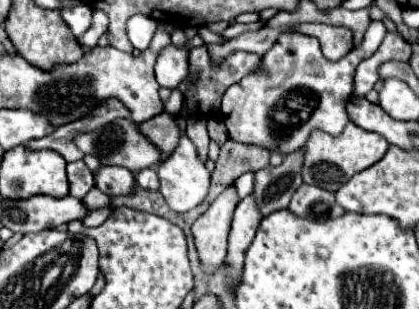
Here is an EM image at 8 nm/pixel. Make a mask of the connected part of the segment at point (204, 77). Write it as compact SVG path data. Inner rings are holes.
M203 45L203 47L197 47L197 49L191 51L191 55L189 55L189 73L187 73L185 81L183 81L183 85L179 85L177 89L185 97L191 95L191 99L197 105L197 113L205 113L207 115L207 113L215 111L221 105L221 97L223 97L223 93L225 93L227 87L231 87L233 83L241 81L243 77L247 77L247 75L251 75L251 73L255 73L259 69L263 69L263 61L255 53L233 51L225 59L221 59L219 63L213 63L207 47Z

